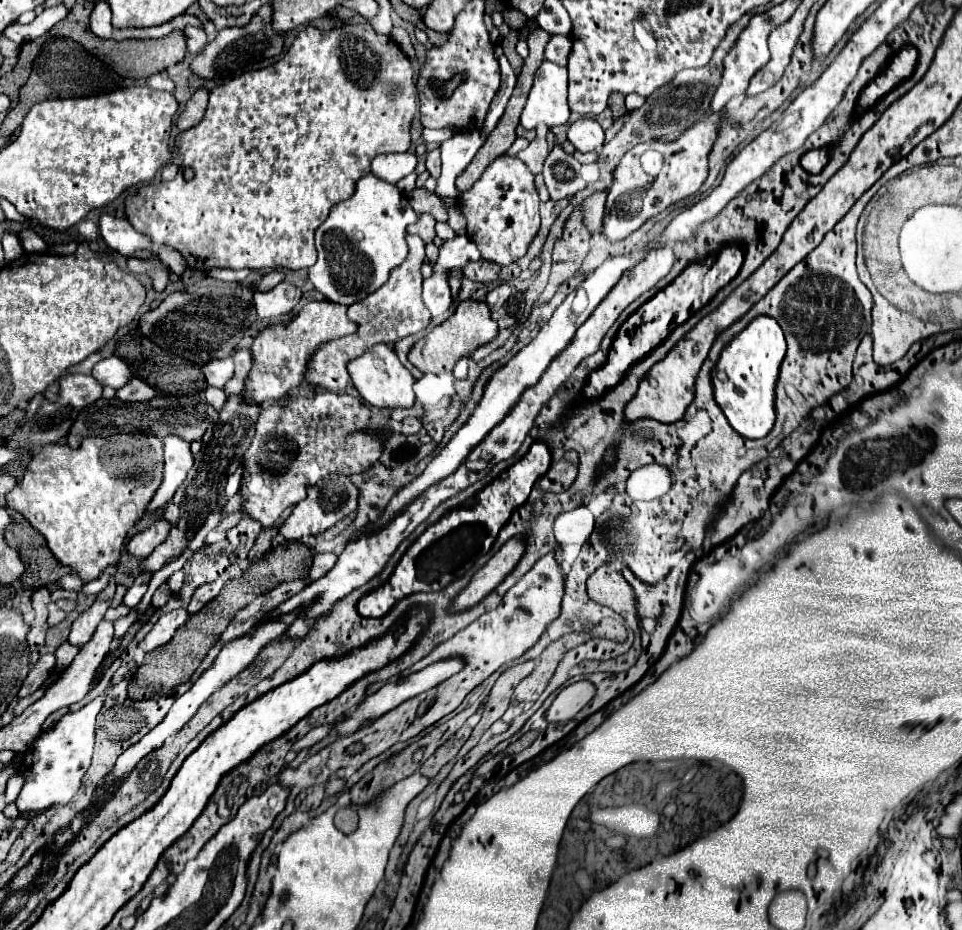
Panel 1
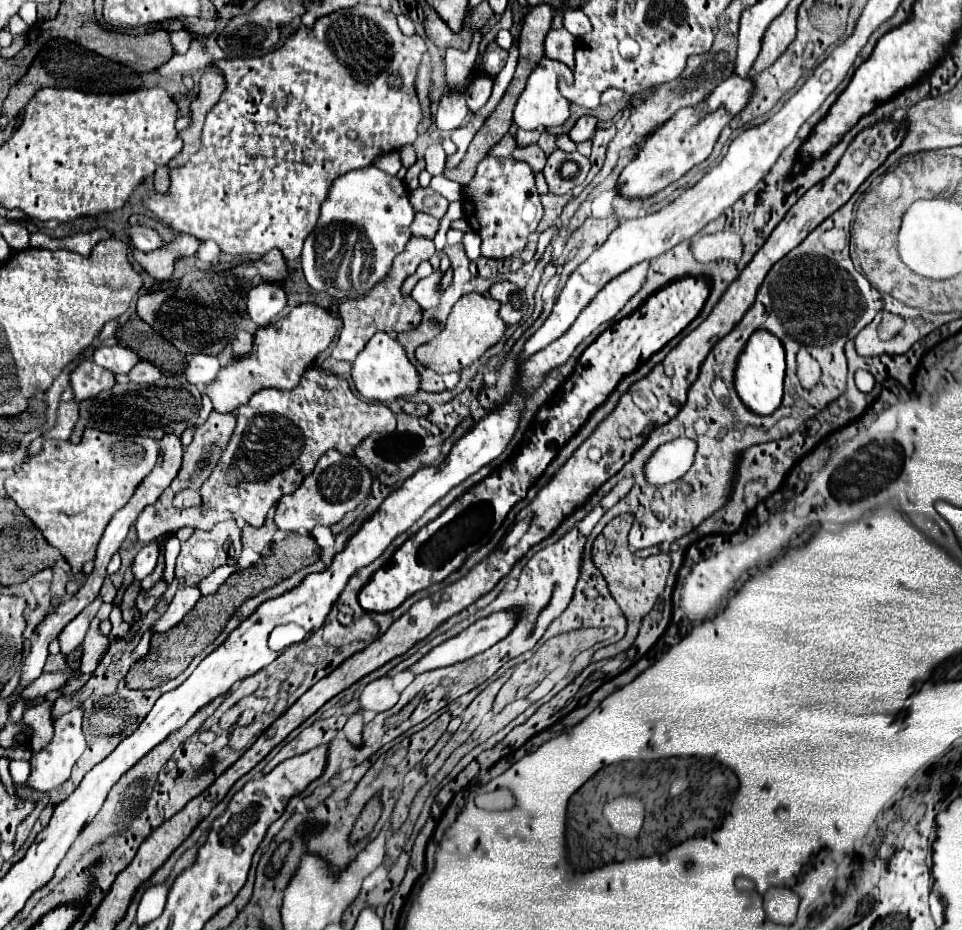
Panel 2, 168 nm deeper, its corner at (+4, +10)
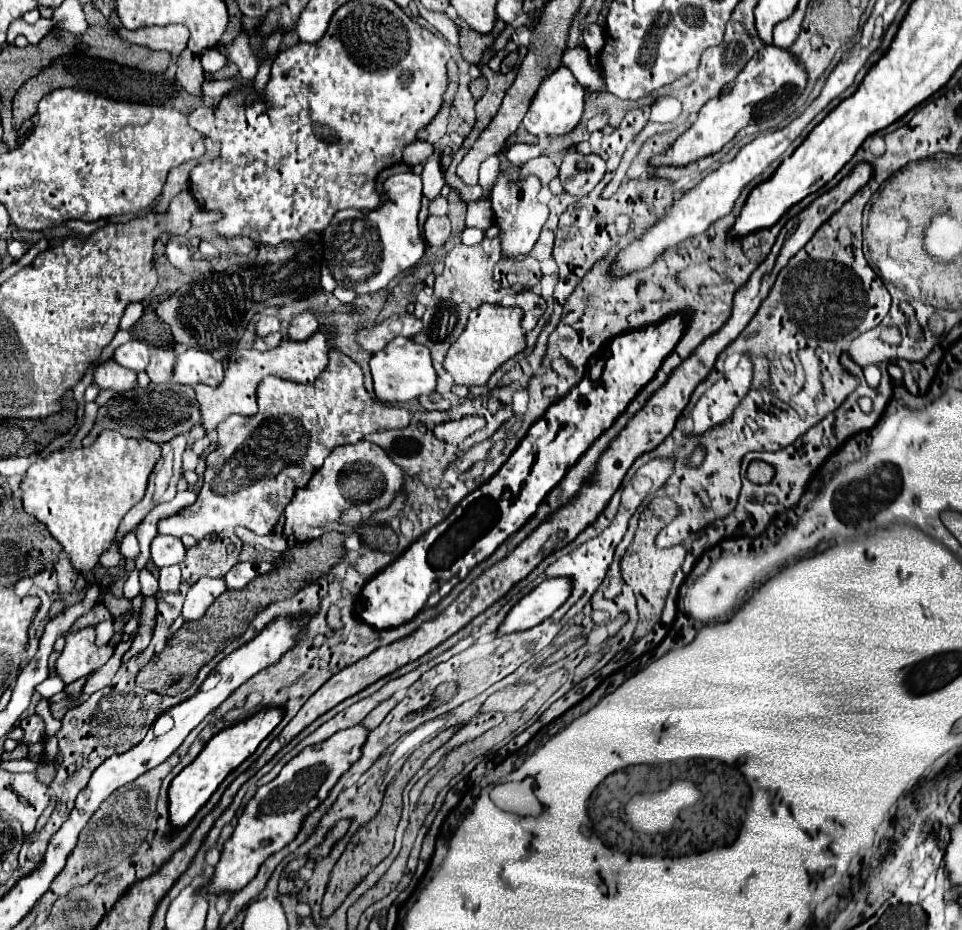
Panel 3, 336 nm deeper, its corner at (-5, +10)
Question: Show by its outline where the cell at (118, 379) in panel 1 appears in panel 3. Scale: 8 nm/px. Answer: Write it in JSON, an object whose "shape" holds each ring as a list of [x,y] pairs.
{"shape":[[[130,341],[130,343],[126,343],[126,345],[122,345],[122,347],[116,349],[114,359],[120,365],[128,367],[128,369],[144,371],[148,367],[148,361],[150,361],[150,349],[142,341]]]}

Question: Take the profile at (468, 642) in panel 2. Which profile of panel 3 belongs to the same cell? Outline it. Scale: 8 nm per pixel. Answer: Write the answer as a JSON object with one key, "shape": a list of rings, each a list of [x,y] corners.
{"shape":[[[554,577],[542,581],[534,591],[524,595],[512,607],[512,611],[500,625],[498,635],[530,629],[542,623],[570,597],[570,591],[572,591],[572,579],[568,577]]]}

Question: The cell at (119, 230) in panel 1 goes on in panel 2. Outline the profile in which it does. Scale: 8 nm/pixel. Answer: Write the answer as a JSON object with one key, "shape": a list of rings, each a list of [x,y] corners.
{"shape":[[[127,225],[125,227],[125,233],[131,241],[133,247],[137,247],[139,251],[153,251],[153,249],[159,249],[163,247],[165,243],[161,241],[161,237],[157,235],[157,231],[145,227],[145,225]]]}

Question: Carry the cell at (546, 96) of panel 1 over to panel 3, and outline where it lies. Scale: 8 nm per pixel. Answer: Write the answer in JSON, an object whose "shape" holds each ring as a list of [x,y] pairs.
{"shape":[[[566,65],[558,67],[552,75],[548,75],[542,81],[542,85],[540,85],[540,89],[538,89],[538,93],[536,93],[532,105],[530,105],[530,111],[526,113],[526,117],[522,121],[522,125],[532,135],[546,133],[546,135],[554,137],[554,135],[570,133],[582,119],[582,113],[584,113],[584,93],[586,91],[578,83],[574,73]]]}

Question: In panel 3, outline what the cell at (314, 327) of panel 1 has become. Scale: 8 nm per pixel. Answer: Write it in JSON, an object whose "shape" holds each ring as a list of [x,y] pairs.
{"shape":[[[314,333],[308,341],[282,341],[278,349],[270,351],[256,351],[256,349],[246,349],[246,351],[236,351],[226,365],[224,371],[224,381],[218,387],[206,387],[206,385],[196,385],[196,401],[200,405],[200,423],[206,433],[214,431],[220,421],[230,417],[232,413],[238,415],[254,415],[256,413],[256,387],[266,375],[276,375],[288,381],[296,383],[314,383],[314,379],[322,373],[322,369],[328,363],[328,345],[326,337],[322,333]]]}

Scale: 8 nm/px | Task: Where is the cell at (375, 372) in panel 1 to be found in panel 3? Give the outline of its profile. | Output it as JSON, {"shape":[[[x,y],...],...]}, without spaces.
{"shape":[[[396,337],[382,351],[374,353],[370,359],[370,371],[374,379],[374,393],[384,403],[406,403],[436,389],[436,371],[430,351],[426,345],[418,345],[406,337]]]}

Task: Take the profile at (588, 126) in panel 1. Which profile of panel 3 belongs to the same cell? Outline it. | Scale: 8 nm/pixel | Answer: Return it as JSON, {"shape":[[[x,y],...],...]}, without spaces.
{"shape":[[[598,113],[598,115],[594,115],[590,121],[588,121],[588,131],[590,133],[594,133],[594,131],[600,131],[600,129],[604,129],[608,125],[608,113]]]}

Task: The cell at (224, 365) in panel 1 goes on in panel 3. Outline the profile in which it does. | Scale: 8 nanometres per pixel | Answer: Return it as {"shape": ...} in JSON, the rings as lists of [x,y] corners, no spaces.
{"shape":[[[188,349],[176,357],[172,379],[174,383],[180,383],[180,385],[204,383],[204,385],[216,387],[224,379],[224,369],[222,369],[222,363],[216,361],[210,353]]]}

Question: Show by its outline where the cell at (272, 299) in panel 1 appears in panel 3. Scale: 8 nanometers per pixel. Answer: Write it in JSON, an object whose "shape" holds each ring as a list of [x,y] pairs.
{"shape":[[[268,318],[265,320],[259,320],[255,323],[256,326],[256,336],[258,337],[266,337],[266,335],[270,335],[270,333],[274,333],[274,331],[278,331],[280,329],[280,321],[268,321]]]}

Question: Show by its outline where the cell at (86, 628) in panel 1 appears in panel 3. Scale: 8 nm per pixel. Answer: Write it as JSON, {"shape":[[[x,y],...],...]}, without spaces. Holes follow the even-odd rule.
{"shape":[[[92,627],[78,631],[76,635],[66,635],[66,647],[56,661],[56,675],[66,683],[100,669],[112,653],[94,646],[95,630]],[[98,653],[98,655],[96,655]]]}

